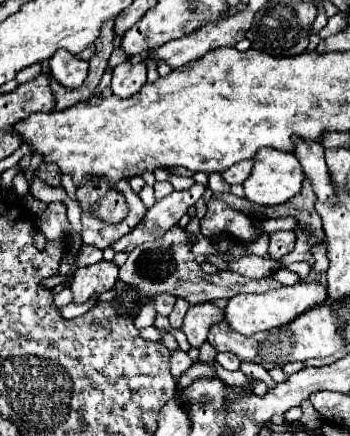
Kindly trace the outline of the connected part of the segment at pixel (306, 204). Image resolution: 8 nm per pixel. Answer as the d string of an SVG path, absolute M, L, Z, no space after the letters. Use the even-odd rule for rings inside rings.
M304 178L304 186L302 186L302 190L300 190L296 196L292 196L292 200L288 200L288 202L284 202L284 204L280 204L280 206L256 206L256 204L252 204L248 198L238 198L238 196L234 196L234 194L222 194L222 196L214 194L214 196L220 198L220 200L224 200L224 202L228 202L228 204L232 204L232 208L236 208L236 210L242 210L246 216L258 216L258 218L294 216L294 218L298 220L296 248L294 248L288 256L284 256L284 258L280 260L280 264L282 264L282 266L288 266L288 264L292 264L292 262L306 262L306 264L310 264L310 266L314 264L314 258L312 258L312 254L310 254L310 248L312 248L314 244L324 242L324 232L322 232L322 220L320 220L320 214L318 214L316 208L314 208L314 204L316 204L316 194L314 194L312 184L310 184L308 178Z

